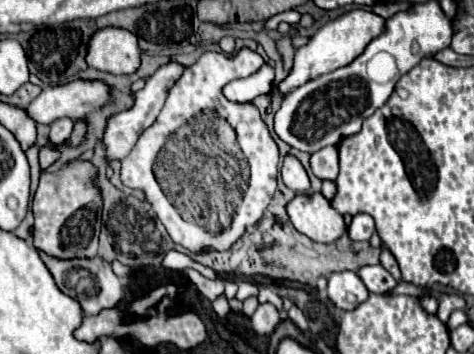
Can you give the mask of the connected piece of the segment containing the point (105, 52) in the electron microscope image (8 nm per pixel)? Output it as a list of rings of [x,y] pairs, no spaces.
[[[106,27],[90,37],[86,47],[88,67],[114,75],[134,73],[140,65],[138,39],[126,29]]]

